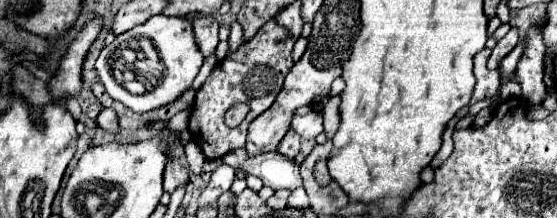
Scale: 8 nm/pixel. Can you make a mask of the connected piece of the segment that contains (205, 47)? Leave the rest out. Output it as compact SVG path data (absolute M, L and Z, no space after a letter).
M199 16L199 18L193 18L191 20L193 24L193 32L195 32L195 38L197 38L197 44L199 44L199 50L203 52L203 56L209 56L211 52L215 52L217 48L217 20L213 16Z

